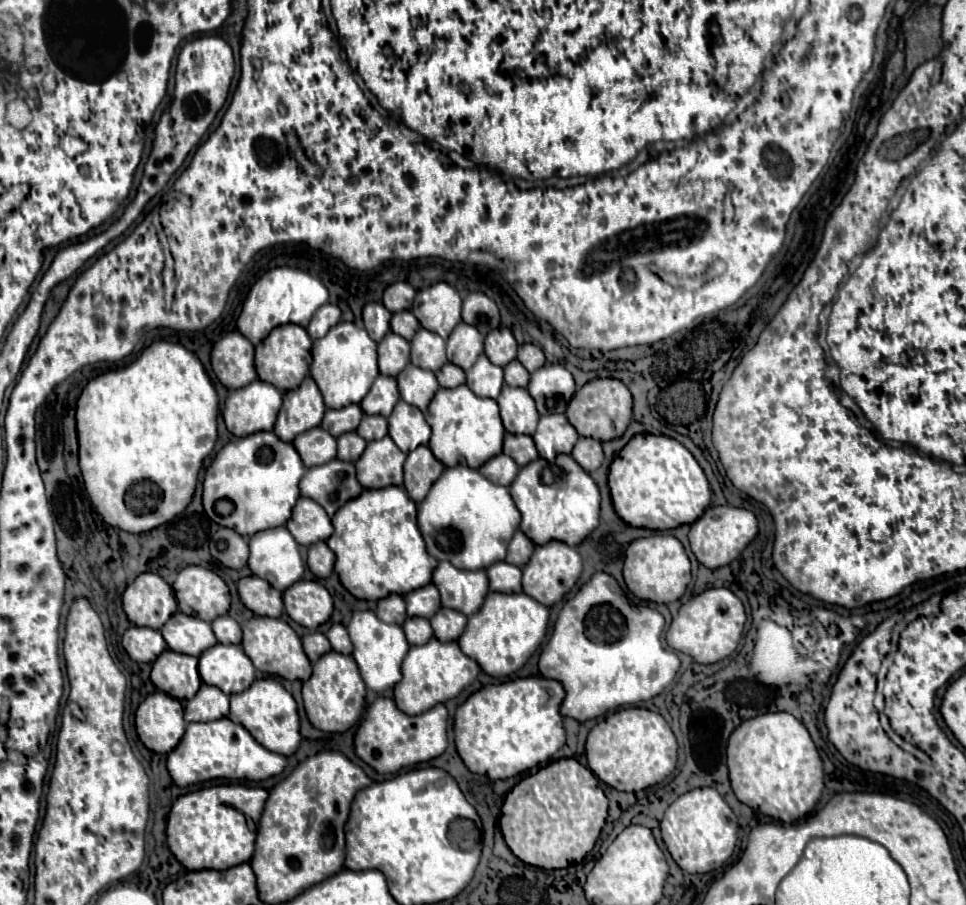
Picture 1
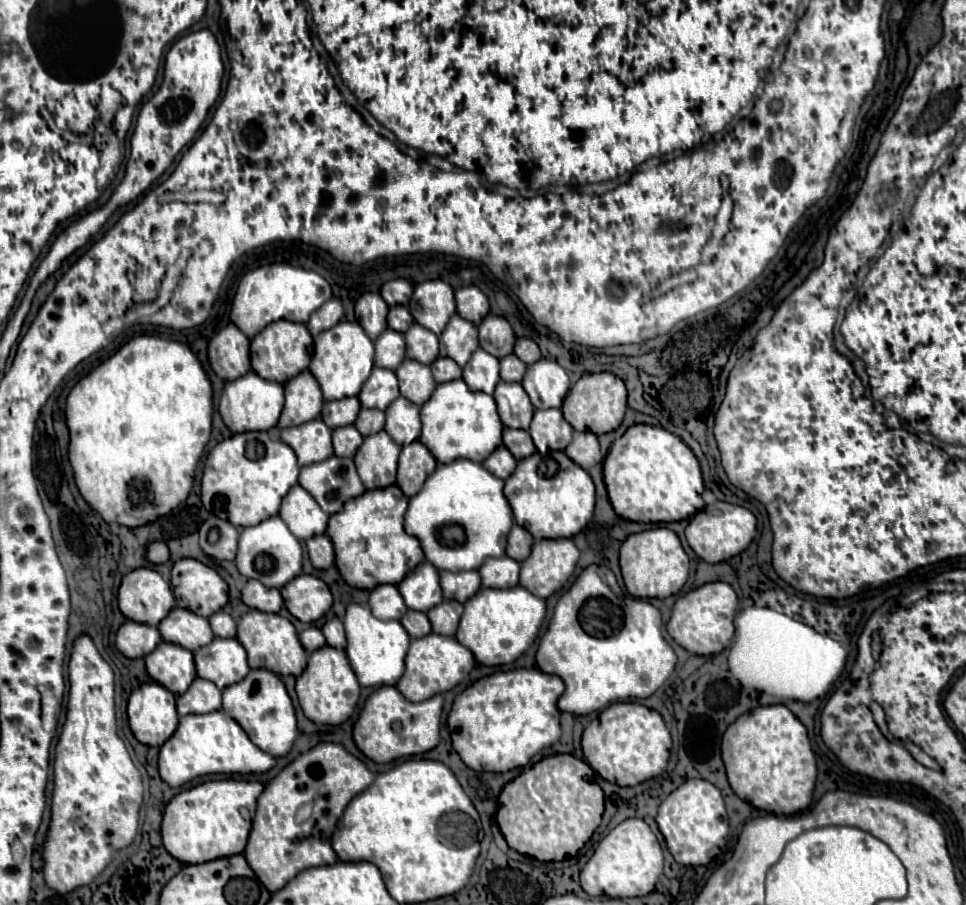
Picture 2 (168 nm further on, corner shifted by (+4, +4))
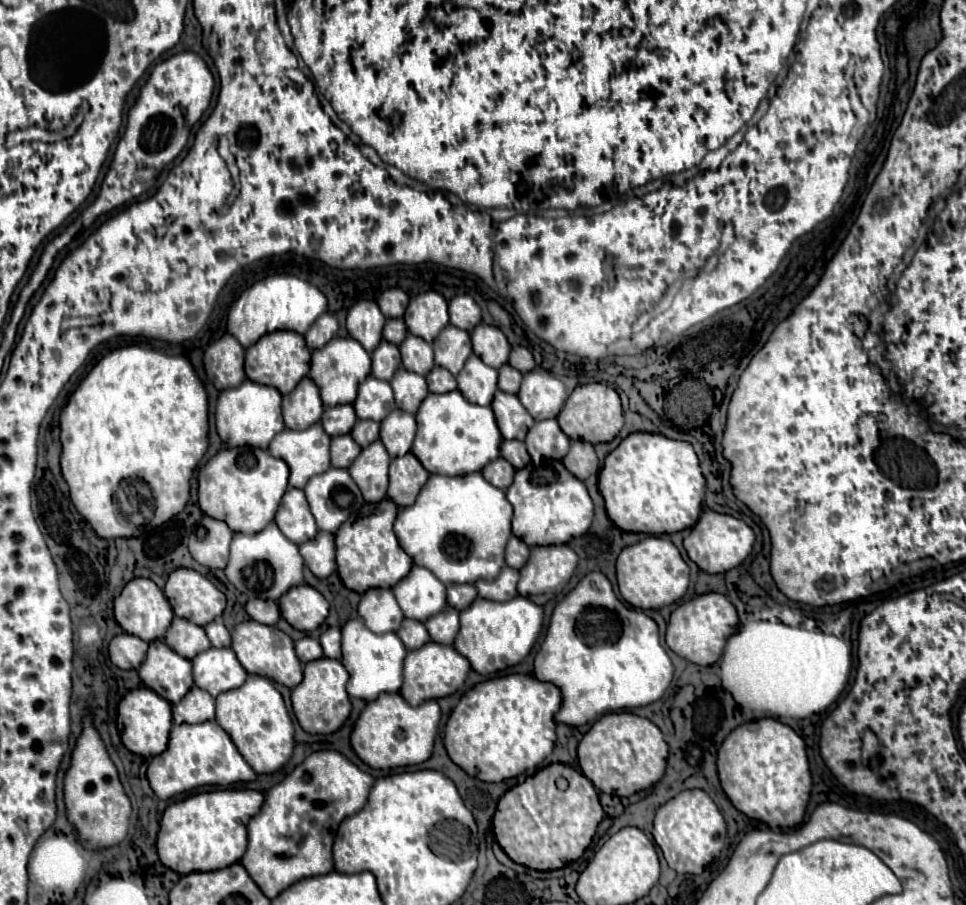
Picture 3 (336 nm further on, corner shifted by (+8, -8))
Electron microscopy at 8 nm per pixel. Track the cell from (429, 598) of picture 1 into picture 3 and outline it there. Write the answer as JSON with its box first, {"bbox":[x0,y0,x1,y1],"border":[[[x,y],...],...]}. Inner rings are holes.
{"bbox":[393,566,445,622],"border":[[[413,566],[409,576],[393,586],[393,594],[405,618],[425,622],[445,606],[445,586],[421,566]]]}

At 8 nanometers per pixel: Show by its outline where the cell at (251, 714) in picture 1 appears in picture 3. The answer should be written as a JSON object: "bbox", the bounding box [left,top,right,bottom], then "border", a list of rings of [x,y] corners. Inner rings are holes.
{"bbox":[215,676,293,774],"border":[[[249,676],[243,686],[219,694],[215,720],[231,736],[237,750],[257,774],[271,774],[279,770],[293,754],[293,724],[283,696],[277,692],[271,680],[263,676]]]}

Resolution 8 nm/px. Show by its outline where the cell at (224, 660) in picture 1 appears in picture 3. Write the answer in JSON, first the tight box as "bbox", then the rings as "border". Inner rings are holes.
{"bbox":[191,648,247,696],"border":[[[209,648],[191,662],[195,686],[207,690],[211,696],[239,688],[247,678],[247,670],[243,670],[231,648]]]}

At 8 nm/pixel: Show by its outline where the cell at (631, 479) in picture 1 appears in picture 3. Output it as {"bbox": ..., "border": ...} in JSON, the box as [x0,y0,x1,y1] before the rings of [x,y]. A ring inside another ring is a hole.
{"bbox":[599,432,705,534],"border":[[[635,432],[629,434],[613,452],[607,454],[605,466],[599,472],[599,492],[605,498],[605,508],[615,526],[625,532],[645,532],[645,534],[671,534],[691,528],[703,504],[705,478],[701,474],[699,460],[689,442],[669,440],[661,434]]]}

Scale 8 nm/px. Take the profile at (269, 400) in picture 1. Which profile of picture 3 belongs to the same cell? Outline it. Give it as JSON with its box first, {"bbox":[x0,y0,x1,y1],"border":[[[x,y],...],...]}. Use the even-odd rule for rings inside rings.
{"bbox":[215,380,285,448],"border":[[[245,380],[237,388],[223,390],[217,400],[217,414],[215,414],[215,426],[219,438],[229,446],[255,446],[255,448],[267,448],[271,438],[279,434],[285,424],[281,418],[281,394],[279,390],[271,386],[263,386],[251,380]]]}

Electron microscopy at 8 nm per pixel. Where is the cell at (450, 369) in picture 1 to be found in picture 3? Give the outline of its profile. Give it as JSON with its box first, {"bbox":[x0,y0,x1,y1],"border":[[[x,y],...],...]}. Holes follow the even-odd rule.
{"bbox":[425,366,457,394],"border":[[[435,366],[435,368],[431,370],[431,374],[427,374],[425,378],[427,378],[429,392],[445,394],[445,392],[457,390],[457,380],[455,380],[455,376],[453,376],[449,370],[443,370],[443,368],[439,368],[439,366]]]}

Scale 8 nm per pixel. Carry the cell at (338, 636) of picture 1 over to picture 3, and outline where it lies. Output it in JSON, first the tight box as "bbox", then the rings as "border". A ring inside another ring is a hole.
{"bbox":[319,628,341,660],"border":[[[327,628],[319,640],[321,640],[323,652],[327,658],[335,658],[335,660],[341,658],[341,632],[339,632],[339,628]]]}

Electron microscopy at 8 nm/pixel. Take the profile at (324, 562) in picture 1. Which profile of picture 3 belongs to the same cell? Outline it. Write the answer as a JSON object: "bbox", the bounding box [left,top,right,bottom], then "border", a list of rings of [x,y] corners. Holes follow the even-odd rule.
{"bbox":[299,532,335,578],"border":[[[319,532],[313,540],[299,546],[305,564],[317,578],[327,578],[335,572],[335,542],[331,532]]]}

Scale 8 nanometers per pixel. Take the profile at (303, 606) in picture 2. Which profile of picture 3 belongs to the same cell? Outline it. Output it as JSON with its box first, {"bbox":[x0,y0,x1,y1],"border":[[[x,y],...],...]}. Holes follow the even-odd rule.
{"bbox":[277,584,329,632],"border":[[[307,584],[291,588],[287,594],[283,594],[283,598],[279,598],[277,604],[281,608],[281,616],[293,628],[303,632],[319,628],[329,614],[329,604],[323,594]]]}

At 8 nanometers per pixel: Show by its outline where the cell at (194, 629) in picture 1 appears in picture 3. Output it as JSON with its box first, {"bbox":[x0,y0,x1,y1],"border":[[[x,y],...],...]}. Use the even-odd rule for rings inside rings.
{"bbox":[163,616,211,660],"border":[[[177,616],[173,618],[171,626],[167,628],[167,634],[163,640],[167,642],[167,646],[171,646],[171,650],[175,650],[177,654],[183,654],[183,658],[187,660],[211,648],[211,642],[201,626],[187,622],[185,618],[177,618]]]}

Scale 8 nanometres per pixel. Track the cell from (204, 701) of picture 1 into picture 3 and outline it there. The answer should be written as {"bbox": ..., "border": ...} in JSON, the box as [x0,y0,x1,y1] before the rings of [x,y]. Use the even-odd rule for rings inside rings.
{"bbox":[173,686,215,724],"border":[[[193,686],[185,698],[173,706],[173,722],[175,724],[197,724],[215,718],[215,698]]]}

